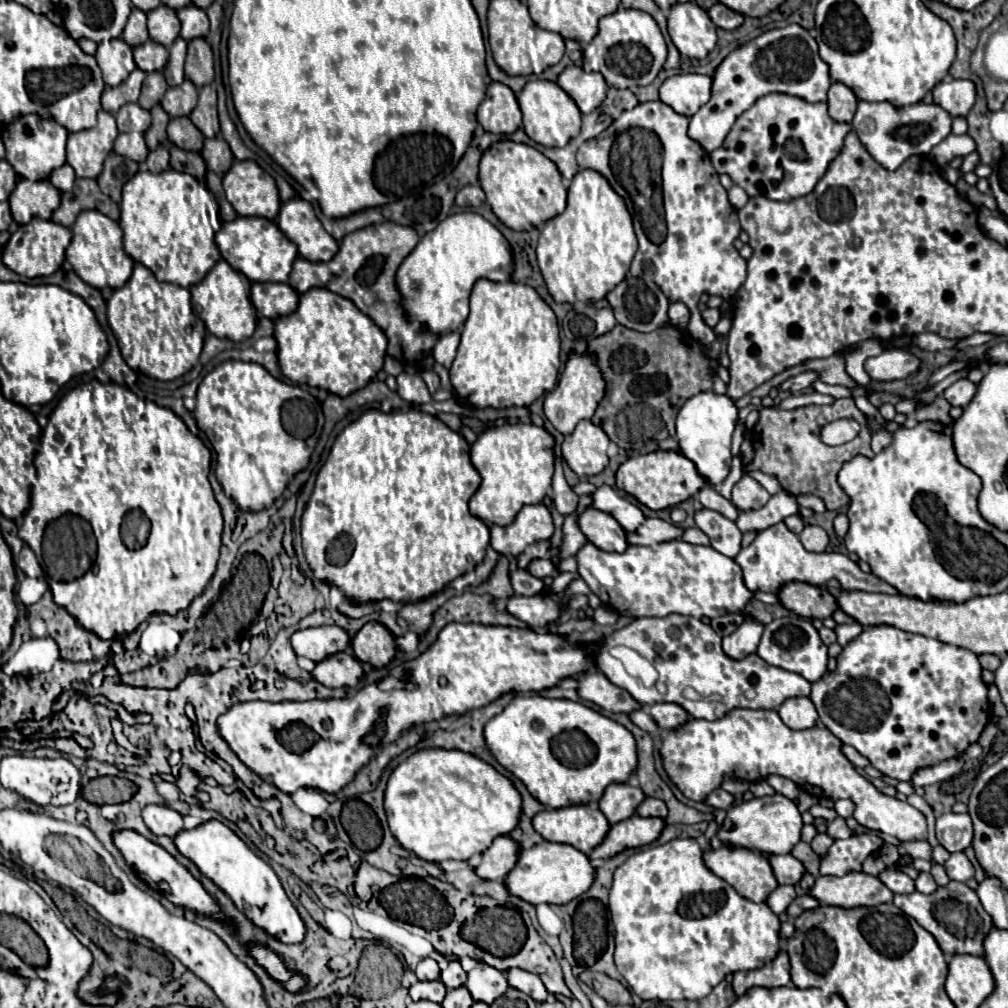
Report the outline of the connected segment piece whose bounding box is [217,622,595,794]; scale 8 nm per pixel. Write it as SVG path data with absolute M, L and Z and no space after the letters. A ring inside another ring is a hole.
M473 622L447 624L439 632L437 640L419 658L407 661L398 672L388 672L389 676L413 680L415 688L383 690L383 684L367 684L353 696L341 700L323 698L305 702L237 702L219 716L217 726L221 738L229 744L235 756L281 792L293 794L299 788L317 788L327 794L337 794L355 780L359 768L367 764L367 758L375 756L375 750L363 746L361 738L371 730L381 708L387 708L387 744L393 744L401 738L403 732L417 724L441 720L451 714L461 716L469 710L487 706L501 694L539 692L543 688L555 686L567 676L581 674L593 666L593 650L595 644L579 648L569 644L563 636L537 634L531 628L521 630L505 626L483 626ZM439 676L447 678L445 686L439 684ZM297 722L317 732L317 742L303 754L303 730Z

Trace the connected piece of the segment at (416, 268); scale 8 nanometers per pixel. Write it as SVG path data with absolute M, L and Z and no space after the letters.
M459 212L447 216L433 232L427 232L415 252L399 268L399 290L407 296L407 312L419 316L431 332L457 330L469 314L469 294L479 278L503 282L511 278L513 256L505 236L481 214Z

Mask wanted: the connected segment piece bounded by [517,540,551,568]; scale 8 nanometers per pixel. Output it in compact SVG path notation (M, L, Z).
M541 540L541 542L535 542L535 544L527 546L527 548L523 550L523 554L517 558L517 560L519 560L519 562L517 562L519 568L527 568L527 564L529 564L531 560L535 560L535 558L547 558L549 550L551 550L551 542L549 542L549 540Z

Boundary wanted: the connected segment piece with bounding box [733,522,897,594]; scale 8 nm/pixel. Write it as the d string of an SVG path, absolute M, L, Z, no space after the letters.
M783 522L759 532L755 536L755 540L747 546L741 548L741 552L733 558L741 570L743 570L743 580L745 586L753 592L753 590L763 590L763 592L777 592L781 588L781 584L785 582L807 582L807 584L815 584L821 586L831 578L837 578L841 582L843 590L863 590L863 592L885 592L885 594L897 594L895 588L891 588L887 582L883 582L881 578L863 572L857 564L849 556L839 554L839 552L809 552L803 548L803 544L799 542L797 534L793 534Z

